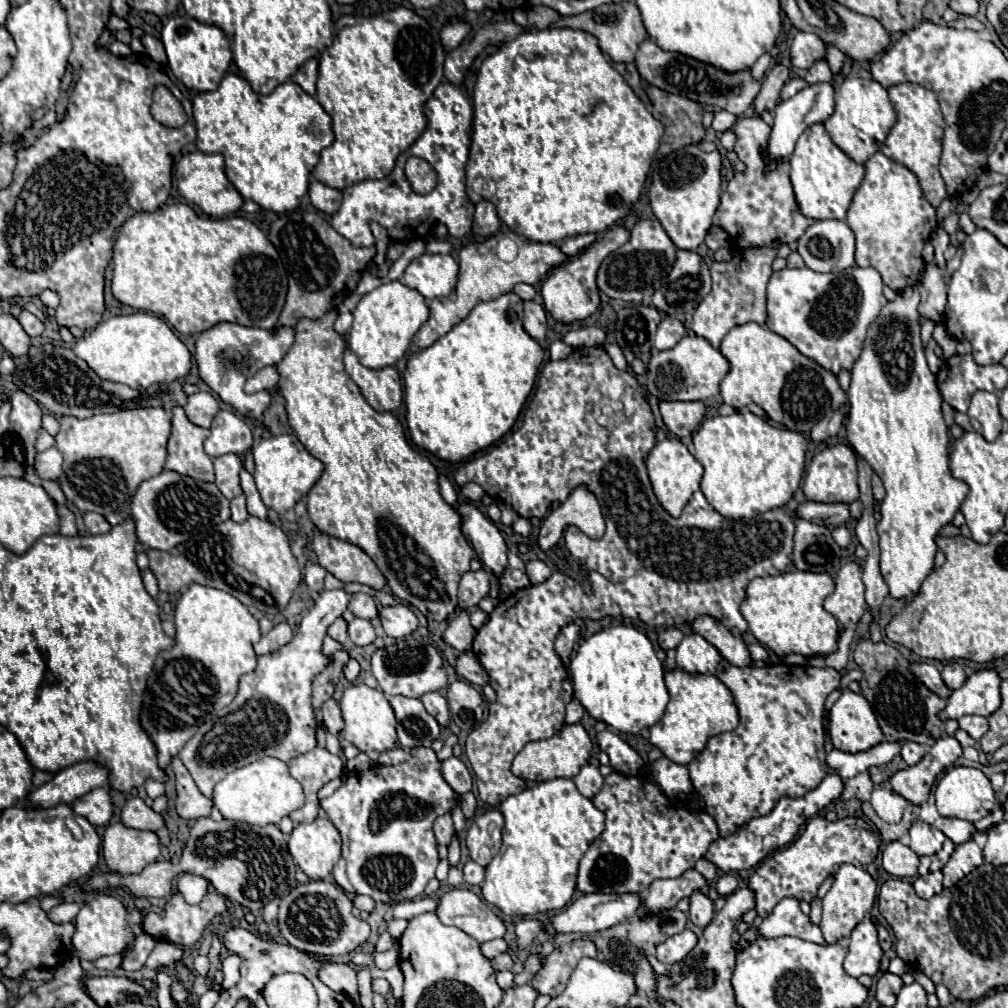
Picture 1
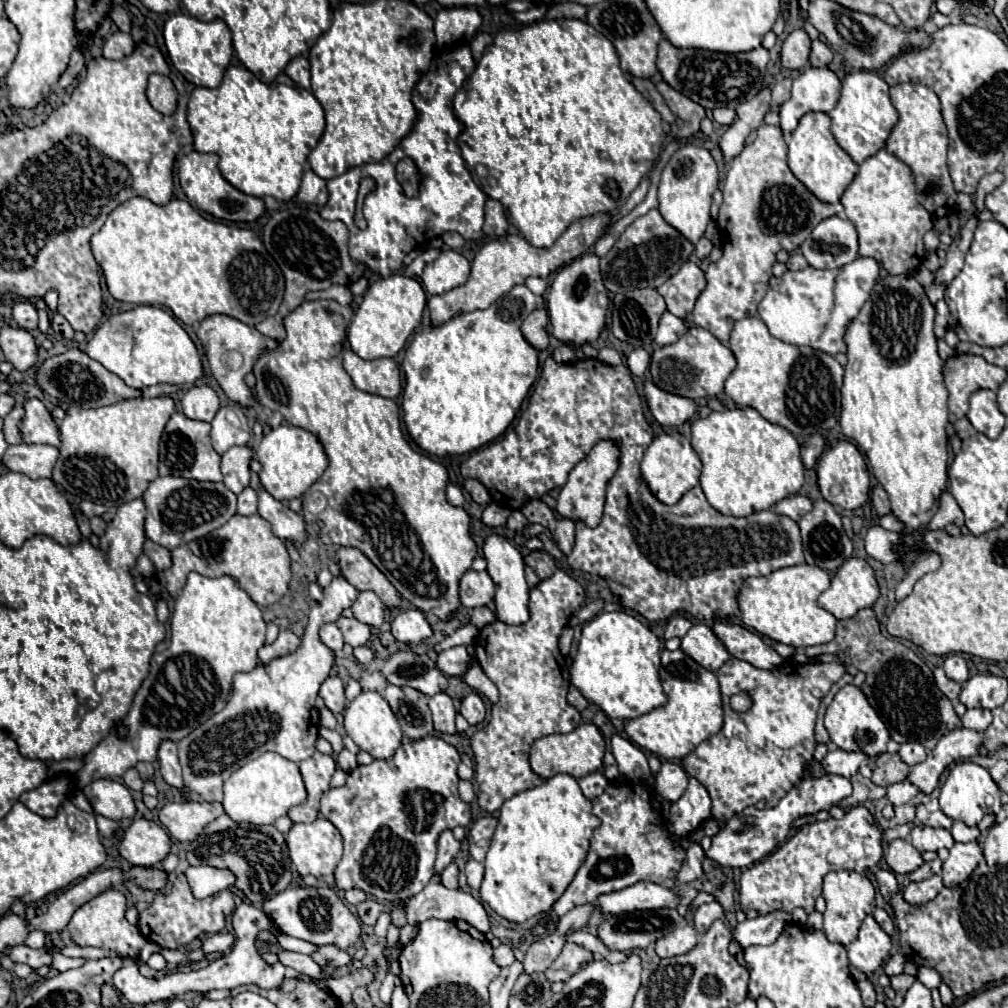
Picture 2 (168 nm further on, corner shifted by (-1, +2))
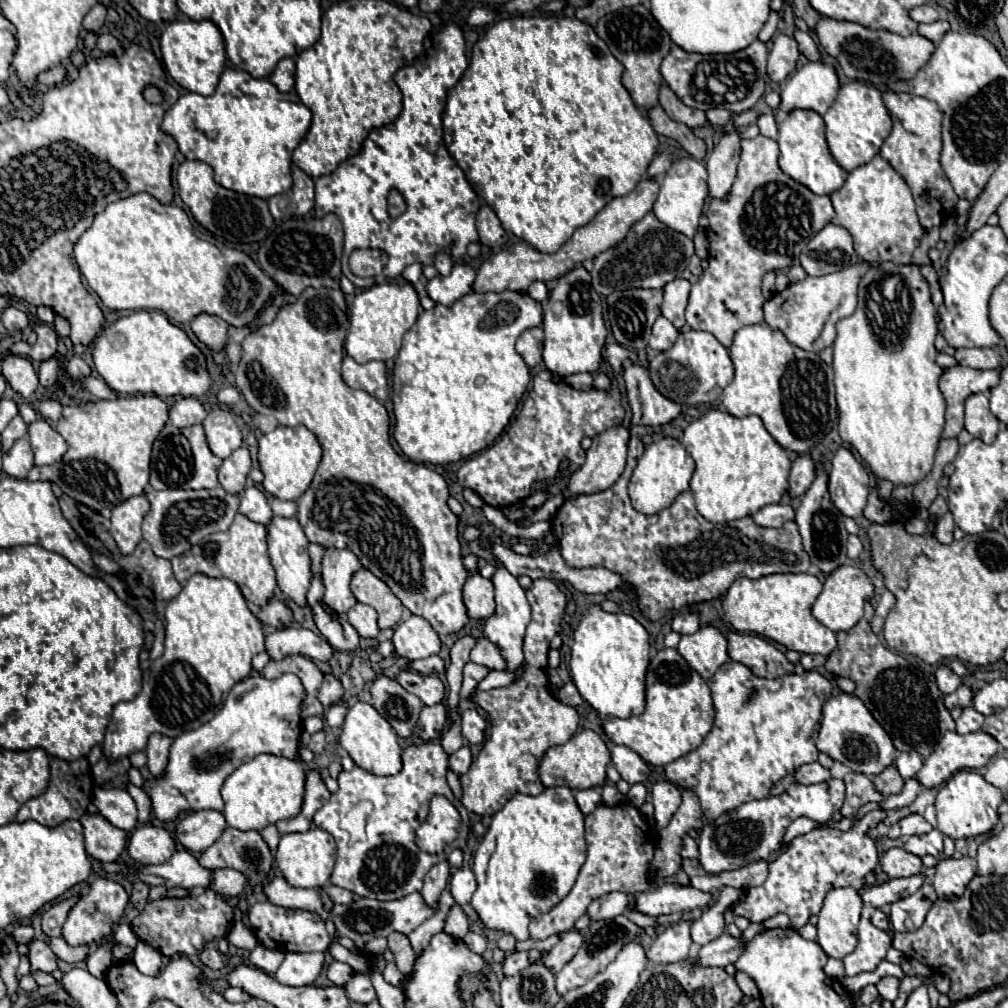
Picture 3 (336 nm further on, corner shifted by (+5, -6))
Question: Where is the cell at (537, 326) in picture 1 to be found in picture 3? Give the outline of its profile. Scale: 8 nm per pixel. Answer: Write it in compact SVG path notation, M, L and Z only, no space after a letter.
M539 326L525 330L517 340L517 352L523 356L527 366L537 366L543 352L543 330Z

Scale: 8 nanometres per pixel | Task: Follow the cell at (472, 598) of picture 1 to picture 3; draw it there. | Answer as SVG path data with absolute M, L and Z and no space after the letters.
M481 574L469 576L463 588L463 598L467 606L469 618L485 620L495 612L495 598L493 598L493 582L483 578Z

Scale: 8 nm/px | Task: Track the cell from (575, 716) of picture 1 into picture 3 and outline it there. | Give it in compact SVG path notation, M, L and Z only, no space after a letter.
M567 682L567 684L559 690L557 698L559 698L563 704L567 704L567 706L579 706L579 704L583 704L583 698L579 696L579 692L577 692L577 688L575 688L573 682Z

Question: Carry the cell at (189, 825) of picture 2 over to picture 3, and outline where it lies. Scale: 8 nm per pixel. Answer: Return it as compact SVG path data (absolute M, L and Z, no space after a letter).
M217 810L191 812L177 822L175 838L193 854L201 854L219 840L225 826L225 816Z

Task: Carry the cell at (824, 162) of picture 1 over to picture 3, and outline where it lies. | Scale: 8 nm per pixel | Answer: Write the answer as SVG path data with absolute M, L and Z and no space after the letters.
M791 110L779 124L779 166L781 170L791 176L795 182L807 186L815 194L833 194L843 186L847 172L833 160L827 142L825 142L825 122L813 110Z

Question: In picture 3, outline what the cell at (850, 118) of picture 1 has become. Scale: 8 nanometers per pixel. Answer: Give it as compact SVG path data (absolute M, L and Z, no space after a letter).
M859 80L841 86L833 106L827 110L823 118L825 118L825 136L831 156L845 172L851 172L857 166L871 162L871 158L879 154L883 140L891 132L891 116L883 104L881 92L875 86L869 86Z

